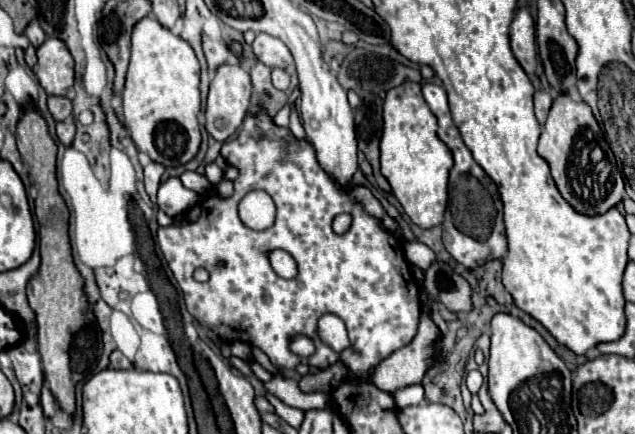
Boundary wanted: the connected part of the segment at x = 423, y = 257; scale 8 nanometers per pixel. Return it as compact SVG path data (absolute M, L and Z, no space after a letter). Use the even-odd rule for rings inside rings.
M405 242L403 250L405 250L407 260L411 264L415 264L417 268L421 268L421 270L427 270L437 260L435 254L433 254L433 250L427 248L423 242Z

